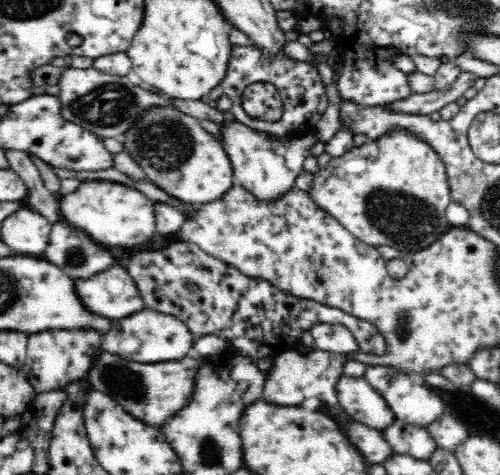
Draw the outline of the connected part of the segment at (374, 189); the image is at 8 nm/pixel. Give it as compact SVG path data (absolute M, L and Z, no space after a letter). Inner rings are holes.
M394 128L381 138L367 140L365 144L333 157L323 170L313 173L313 184L308 193L319 208L338 220L353 237L370 246L392 246L401 256L413 256L453 228L446 217L446 208L452 201L446 166L435 149L405 129Z

